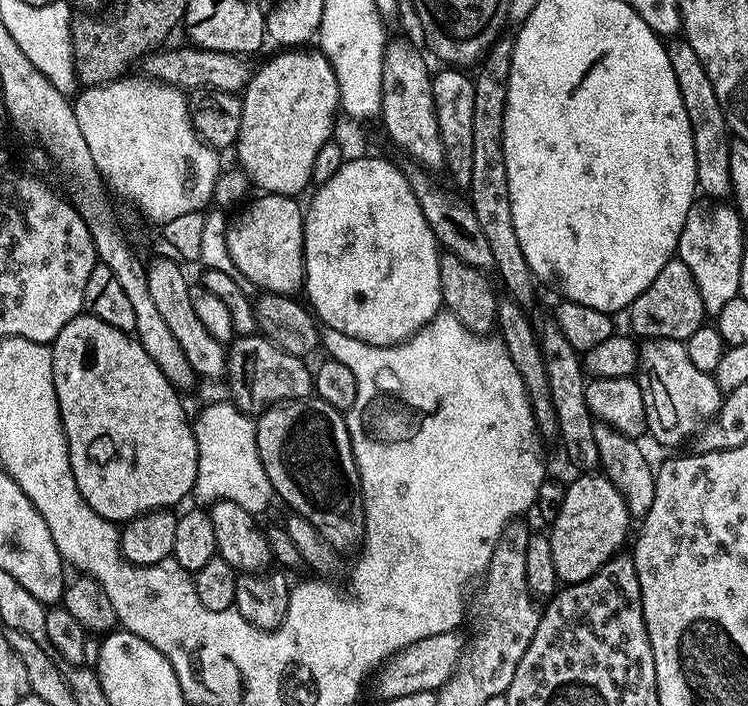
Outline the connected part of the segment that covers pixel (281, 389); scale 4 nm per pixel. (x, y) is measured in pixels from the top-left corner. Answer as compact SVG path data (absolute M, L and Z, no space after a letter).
M263 334L241 336L232 346L233 348L230 348L230 377L232 376L232 384L236 387L237 394L246 403L267 406L270 404L279 404L285 400L307 400L313 395L313 369L311 367L307 368L304 365L306 364L305 361L301 357L290 354L285 348L279 348L277 344L273 344L267 336Z

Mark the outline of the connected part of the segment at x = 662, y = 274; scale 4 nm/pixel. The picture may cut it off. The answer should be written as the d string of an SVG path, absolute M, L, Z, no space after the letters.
M678 258L670 259L662 270L658 270L658 278L634 298L630 306L632 312L631 331L637 337L648 336L652 340L682 340L687 342L694 330L705 327L706 313L702 294L698 294L698 282L694 282L694 274L690 274L690 266Z

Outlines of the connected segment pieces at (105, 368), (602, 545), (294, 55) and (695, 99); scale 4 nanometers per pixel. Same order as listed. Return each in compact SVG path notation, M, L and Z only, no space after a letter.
M81 314L66 322L62 330L56 335L55 340L50 345L52 349L52 365L54 366L54 390L58 398L58 410L60 411L60 421L64 427L64 437L68 440L68 453L70 454L70 466L74 474L74 482L78 482L78 490L82 498L91 508L102 518L113 522L127 522L136 519L137 516L146 516L149 512L168 510L171 504L176 504L179 500L184 500L187 496L193 495L196 487L196 475L198 474L198 446L192 433L192 420L190 412L184 409L184 404L180 401L181 393L169 382L166 374L158 370L154 358L146 354L146 350L141 346L135 335L118 330L97 316Z
M596 470L580 475L584 476L565 487L562 510L558 512L558 518L550 521L548 532L550 548L554 550L556 578L565 585L590 579L603 564L610 562L627 540L629 543L628 527L634 523L628 503L608 475Z
M280 50L277 56L272 56L259 69L258 67L253 71L252 79L248 82L248 87L242 93L242 103L245 106L243 117L240 121L240 138L235 145L234 152L240 155L242 166L250 175L251 181L260 187L259 191L264 194L271 194L274 196L290 196L293 198L299 197L300 191L304 187L309 187L312 184L312 171L314 170L314 157L318 154L318 150L322 150L324 144L329 143L333 139L332 127L336 124L336 112L338 116L338 109L340 108L340 91L338 90L338 82L336 81L336 74L332 69L332 63L324 56L320 50L314 52L304 52L308 50Z
M686 40L673 41L667 47L668 57L674 68L675 78L678 79L682 100L686 105L686 112L690 115L691 130L694 134L696 182L699 191L709 199L727 199L732 191L732 175L730 174L730 148L731 139L728 135L727 120L717 94L714 92L713 83L705 68Z

